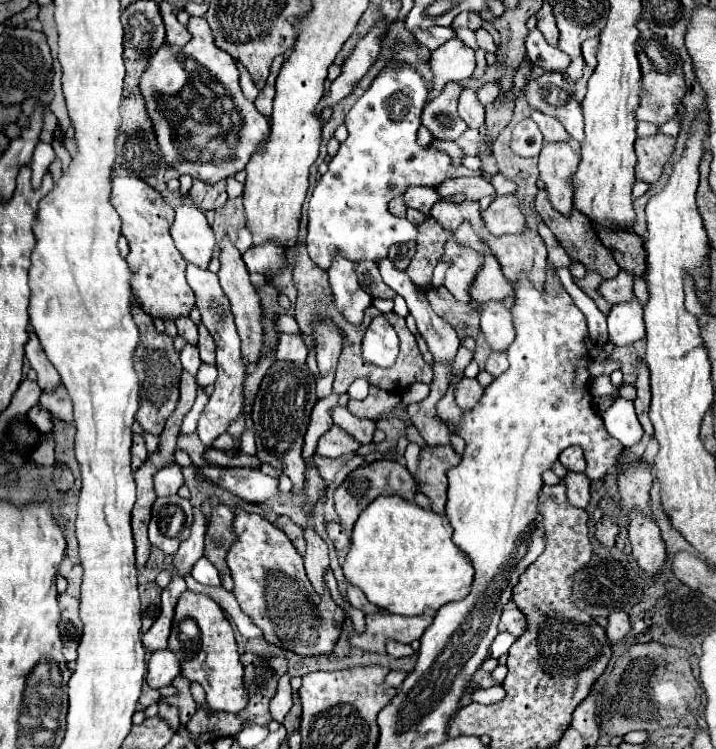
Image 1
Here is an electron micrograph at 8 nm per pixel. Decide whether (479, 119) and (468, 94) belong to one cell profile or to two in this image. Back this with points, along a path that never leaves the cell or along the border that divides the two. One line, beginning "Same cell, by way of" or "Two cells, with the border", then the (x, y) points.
Same cell, by way of (473, 107)

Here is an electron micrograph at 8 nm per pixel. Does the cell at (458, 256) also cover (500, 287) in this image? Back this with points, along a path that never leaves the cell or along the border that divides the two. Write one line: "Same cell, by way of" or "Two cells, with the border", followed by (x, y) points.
Two cells, with the border (476, 302), (470, 296), (470, 288), (472, 288), (472, 284), (475, 282), (479, 271), (483, 268), (484, 256)

